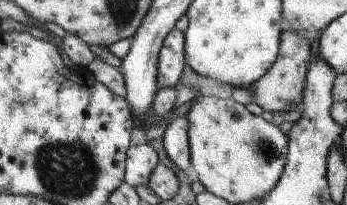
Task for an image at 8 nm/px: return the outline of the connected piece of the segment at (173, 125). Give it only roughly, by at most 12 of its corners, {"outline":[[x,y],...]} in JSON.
{"outline":[[187,114],[169,122],[162,137],[170,160],[198,181],[187,137]]}

